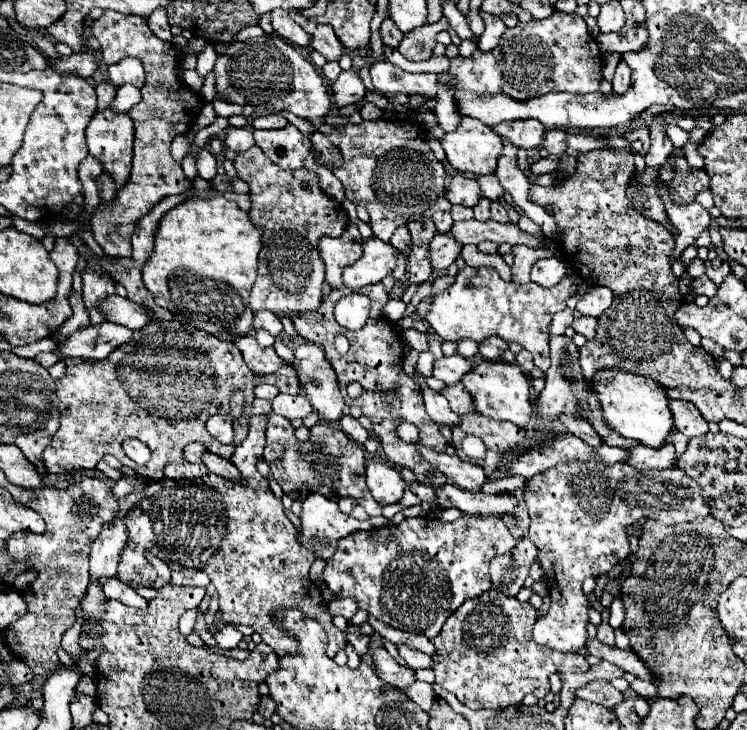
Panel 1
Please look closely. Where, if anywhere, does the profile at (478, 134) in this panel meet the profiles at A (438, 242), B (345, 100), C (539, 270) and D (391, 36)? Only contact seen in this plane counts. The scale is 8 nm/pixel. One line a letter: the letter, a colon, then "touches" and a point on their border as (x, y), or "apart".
A: apart
B: apart
C: apart
D: apart

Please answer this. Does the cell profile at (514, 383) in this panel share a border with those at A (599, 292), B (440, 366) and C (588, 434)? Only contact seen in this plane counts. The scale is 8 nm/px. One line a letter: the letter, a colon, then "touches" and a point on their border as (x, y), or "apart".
A: apart
B: touches (466, 373)
C: apart

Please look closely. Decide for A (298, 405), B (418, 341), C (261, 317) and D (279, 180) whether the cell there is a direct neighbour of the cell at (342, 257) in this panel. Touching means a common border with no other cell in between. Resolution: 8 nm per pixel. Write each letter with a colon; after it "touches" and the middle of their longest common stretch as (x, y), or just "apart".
A: apart
B: apart
C: apart
D: touches (318, 245)

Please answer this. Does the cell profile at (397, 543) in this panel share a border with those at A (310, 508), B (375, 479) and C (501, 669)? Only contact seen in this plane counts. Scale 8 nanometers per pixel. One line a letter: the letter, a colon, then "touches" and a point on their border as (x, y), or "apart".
A: touches (355, 532)
B: apart
C: touches (458, 609)

